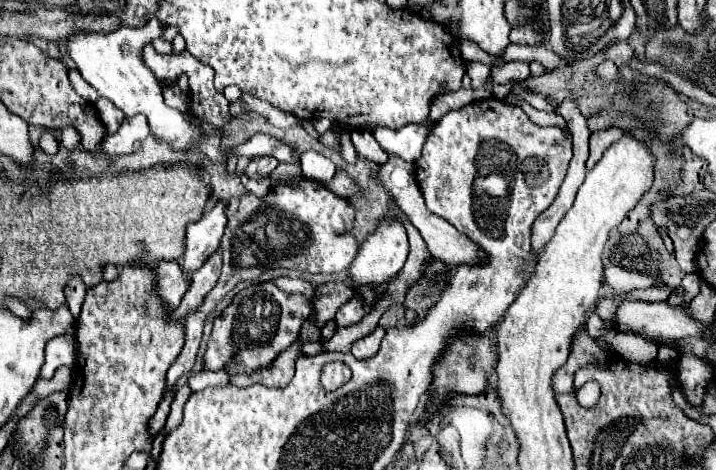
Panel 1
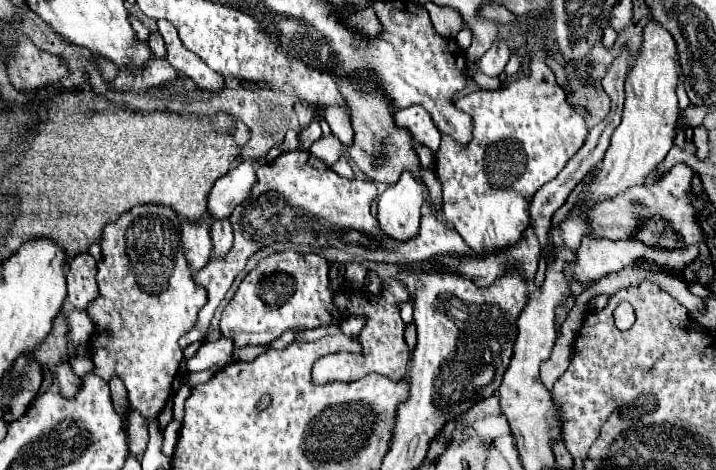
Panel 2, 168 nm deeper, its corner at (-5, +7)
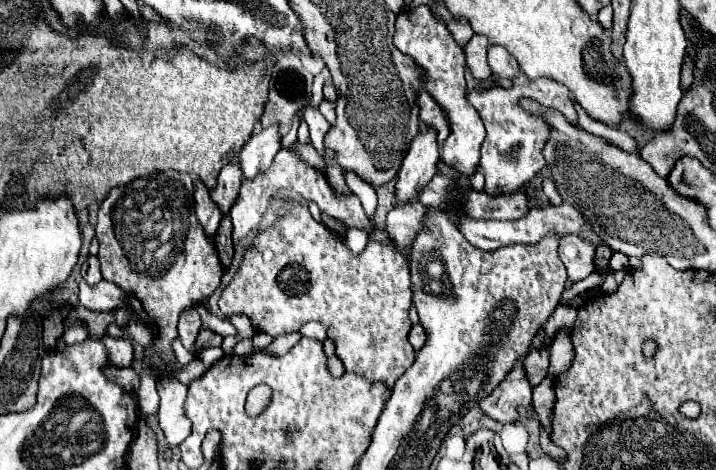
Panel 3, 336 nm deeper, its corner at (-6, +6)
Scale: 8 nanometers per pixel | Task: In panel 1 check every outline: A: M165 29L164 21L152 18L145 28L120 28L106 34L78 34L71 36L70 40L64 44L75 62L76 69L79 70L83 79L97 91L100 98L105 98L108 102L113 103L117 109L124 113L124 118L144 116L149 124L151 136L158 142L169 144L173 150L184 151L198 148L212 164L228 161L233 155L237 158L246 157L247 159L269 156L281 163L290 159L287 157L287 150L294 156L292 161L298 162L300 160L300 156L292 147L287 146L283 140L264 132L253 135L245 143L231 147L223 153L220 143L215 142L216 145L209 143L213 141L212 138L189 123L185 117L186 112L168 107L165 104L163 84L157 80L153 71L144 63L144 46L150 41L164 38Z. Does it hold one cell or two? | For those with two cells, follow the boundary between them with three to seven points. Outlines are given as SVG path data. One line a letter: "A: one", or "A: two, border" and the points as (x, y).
A: one

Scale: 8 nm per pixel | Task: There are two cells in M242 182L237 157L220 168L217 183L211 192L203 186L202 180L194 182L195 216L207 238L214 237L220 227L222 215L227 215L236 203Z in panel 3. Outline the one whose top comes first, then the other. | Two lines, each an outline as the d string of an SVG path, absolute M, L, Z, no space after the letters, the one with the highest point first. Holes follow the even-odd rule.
M237 157L220 168L215 188L210 192L210 197L219 208L220 214L227 215L230 212L236 203L242 182L242 172L238 167Z
M202 180L194 182L194 210L199 225L207 238L213 238L220 227L222 214L210 197L210 192L203 186Z

